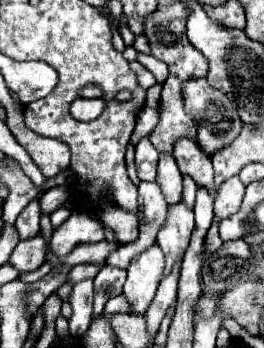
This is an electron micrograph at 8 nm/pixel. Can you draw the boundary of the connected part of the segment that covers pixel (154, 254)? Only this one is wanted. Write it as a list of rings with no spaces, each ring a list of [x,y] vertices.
[[[159,245],[143,251],[137,259],[131,261],[131,267],[127,269],[127,281],[123,285],[123,295],[131,305],[131,315],[145,315],[161,281],[161,271],[163,253],[159,251]]]

